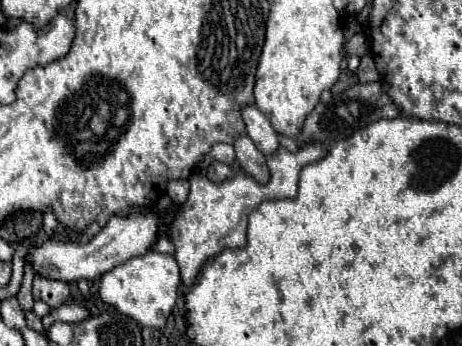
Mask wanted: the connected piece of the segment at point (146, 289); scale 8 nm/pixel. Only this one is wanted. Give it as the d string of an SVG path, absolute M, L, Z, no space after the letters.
M152 250L144 256L130 258L128 262L118 264L110 272L106 272L100 282L100 298L106 304L114 306L120 314L134 318L142 326L162 328L176 304L180 282L180 268L174 256Z

